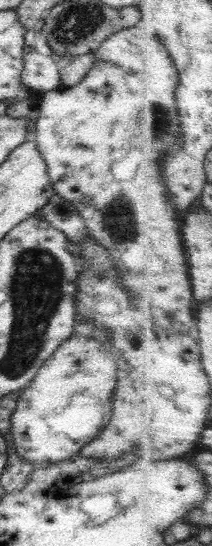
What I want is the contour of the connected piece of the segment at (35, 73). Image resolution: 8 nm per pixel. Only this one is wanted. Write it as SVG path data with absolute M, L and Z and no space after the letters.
M36 51L25 52L21 82L40 92L54 90L61 83L59 68L51 58Z

